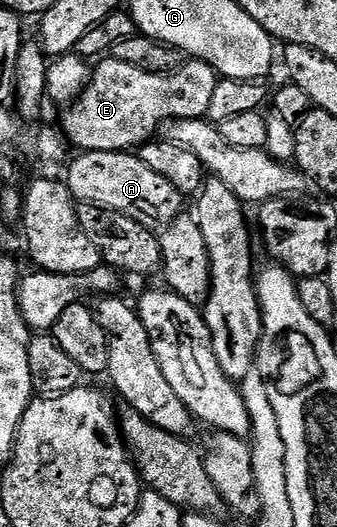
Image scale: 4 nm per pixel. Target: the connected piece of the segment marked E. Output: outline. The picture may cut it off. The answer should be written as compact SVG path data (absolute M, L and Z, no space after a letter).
M106 57L97 64L98 68L89 72L86 85L73 103L65 108L60 122L60 130L65 142L79 152L84 151L124 151L137 149L151 142L159 134L160 128L171 119L204 119L208 104L220 78L212 65L202 59L191 58L173 73L162 74L146 70L135 62Z

